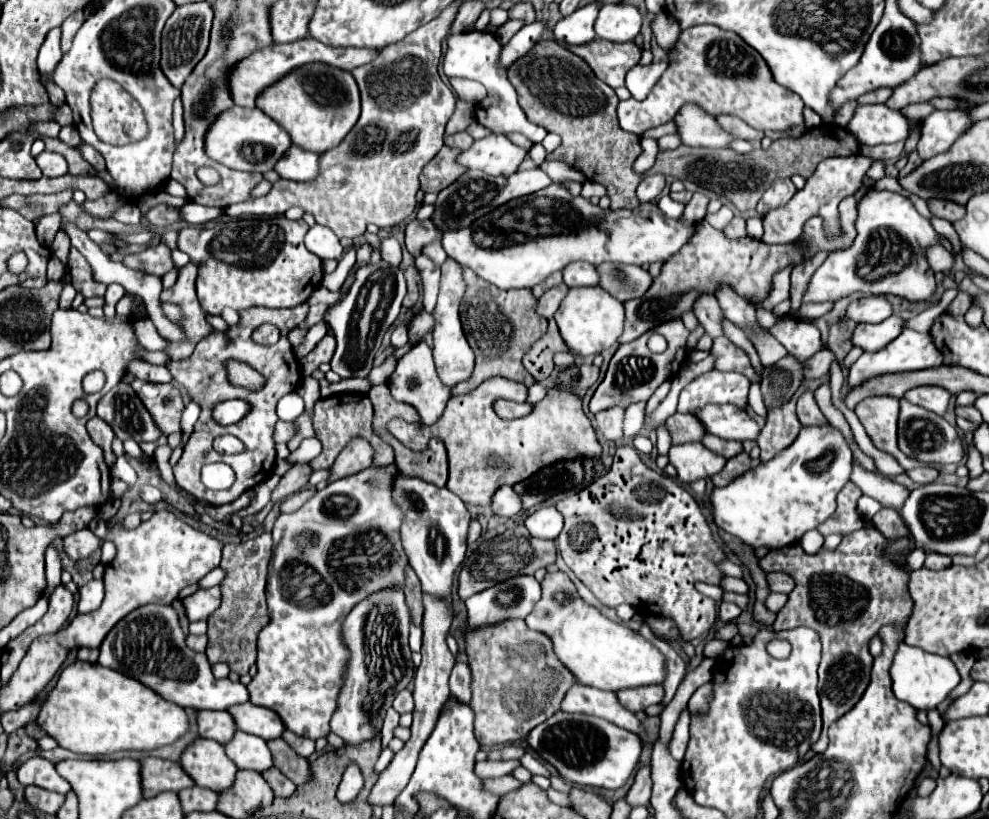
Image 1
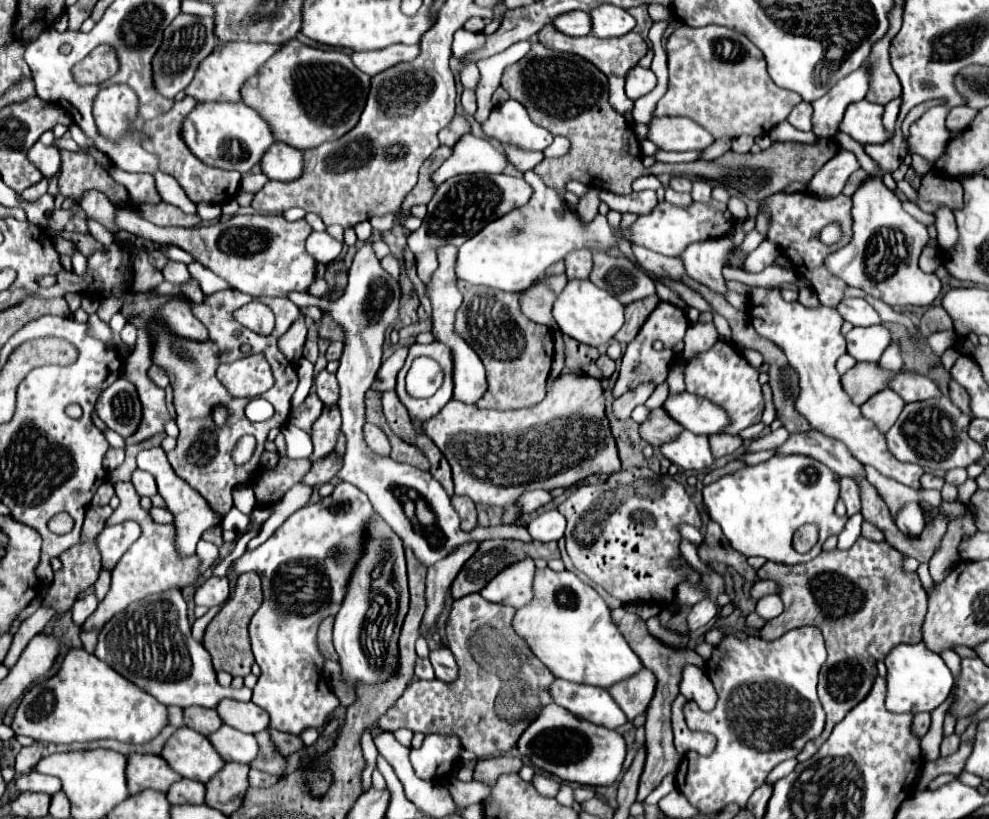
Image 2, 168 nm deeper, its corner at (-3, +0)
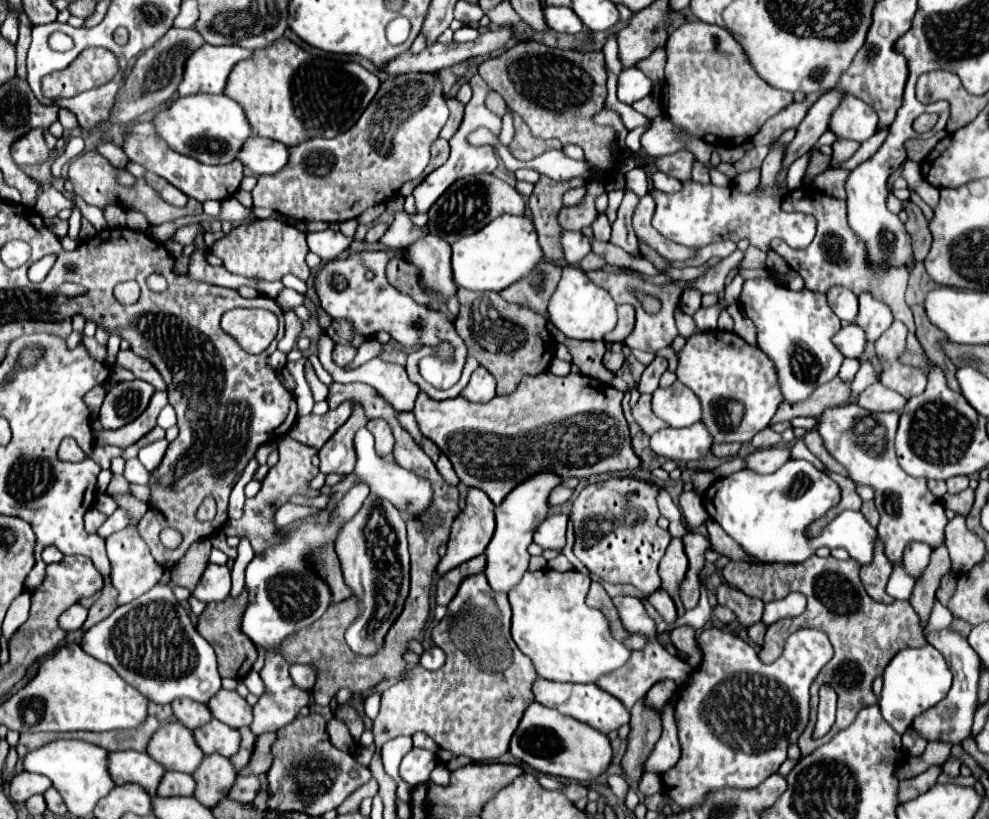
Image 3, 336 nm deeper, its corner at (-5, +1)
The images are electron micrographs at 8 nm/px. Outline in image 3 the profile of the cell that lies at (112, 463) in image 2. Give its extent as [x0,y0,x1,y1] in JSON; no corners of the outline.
[91,446,123,470]

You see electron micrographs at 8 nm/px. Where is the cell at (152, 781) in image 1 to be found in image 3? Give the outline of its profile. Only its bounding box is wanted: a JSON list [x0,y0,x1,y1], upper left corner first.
[109,752,165,796]

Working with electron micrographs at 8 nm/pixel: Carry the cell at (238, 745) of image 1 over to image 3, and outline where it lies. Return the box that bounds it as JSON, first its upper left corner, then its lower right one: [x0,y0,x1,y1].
[193,720,239,758]

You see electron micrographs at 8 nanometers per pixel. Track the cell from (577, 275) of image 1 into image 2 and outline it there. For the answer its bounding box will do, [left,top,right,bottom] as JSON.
[565,249,593,279]

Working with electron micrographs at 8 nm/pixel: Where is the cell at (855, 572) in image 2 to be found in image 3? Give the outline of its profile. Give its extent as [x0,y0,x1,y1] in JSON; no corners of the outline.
[723,556,925,756]

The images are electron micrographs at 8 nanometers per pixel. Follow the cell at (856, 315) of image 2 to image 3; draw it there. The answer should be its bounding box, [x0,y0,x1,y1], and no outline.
[825,286,859,324]

